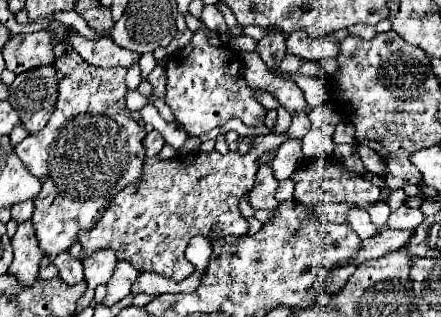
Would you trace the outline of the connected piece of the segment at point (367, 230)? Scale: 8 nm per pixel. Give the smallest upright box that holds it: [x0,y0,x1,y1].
[347,209,377,239]

